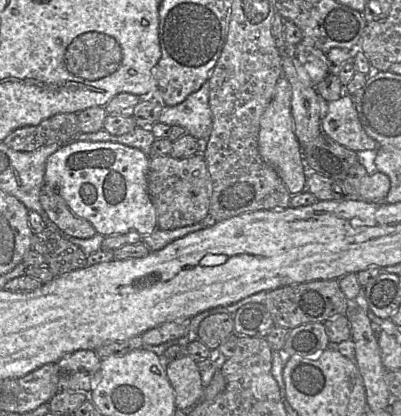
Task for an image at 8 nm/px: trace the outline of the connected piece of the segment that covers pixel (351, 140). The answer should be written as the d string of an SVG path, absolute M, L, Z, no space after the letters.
M342 95L338 100L327 103L328 111L321 123L321 130L331 139L340 145L355 152L375 151L378 149L378 143L369 137L364 131L355 109L351 96Z

